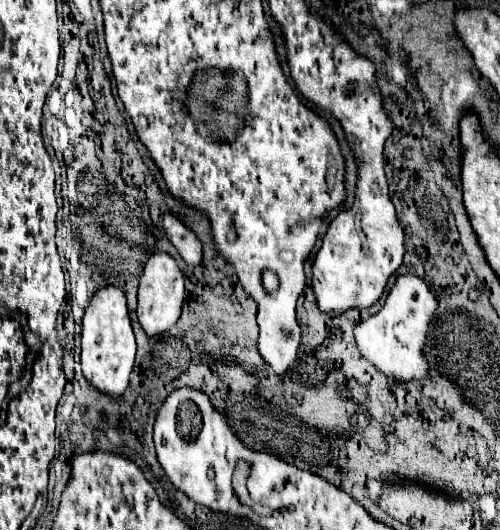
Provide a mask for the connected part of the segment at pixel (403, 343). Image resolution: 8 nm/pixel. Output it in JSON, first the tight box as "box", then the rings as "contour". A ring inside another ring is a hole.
{"box":[354,274,438,380],"contour":[[[410,274],[400,276],[392,286],[382,310],[354,328],[358,348],[364,358],[368,358],[378,370],[396,380],[424,380],[428,376],[428,360],[422,354],[422,344],[428,338],[432,318],[436,314],[438,302],[422,278],[414,278],[410,286]]]}

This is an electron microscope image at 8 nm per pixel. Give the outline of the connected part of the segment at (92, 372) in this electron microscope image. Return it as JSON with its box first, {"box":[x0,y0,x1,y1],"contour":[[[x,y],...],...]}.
{"box":[82,286,136,398],"contour":[[[100,286],[90,298],[90,304],[86,306],[86,312],[82,318],[84,376],[98,390],[118,398],[128,388],[130,372],[134,366],[134,356],[136,356],[136,342],[134,342],[134,332],[132,332],[130,318],[128,318],[126,294],[124,290],[116,286]]]}

